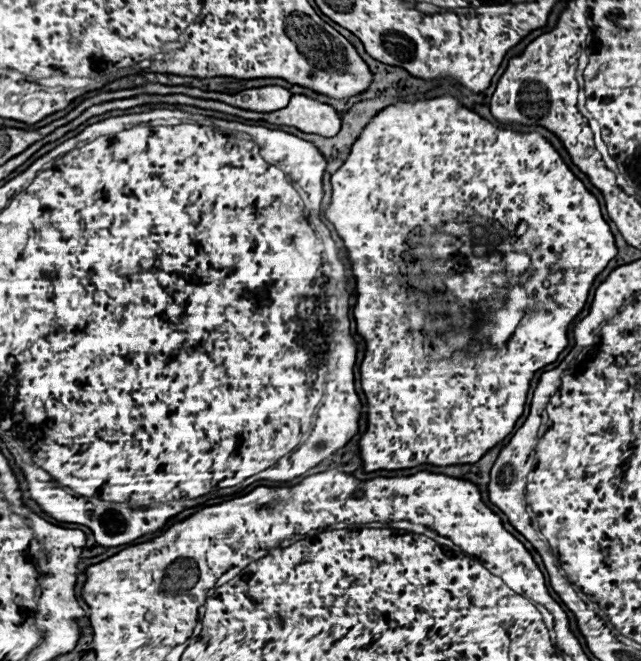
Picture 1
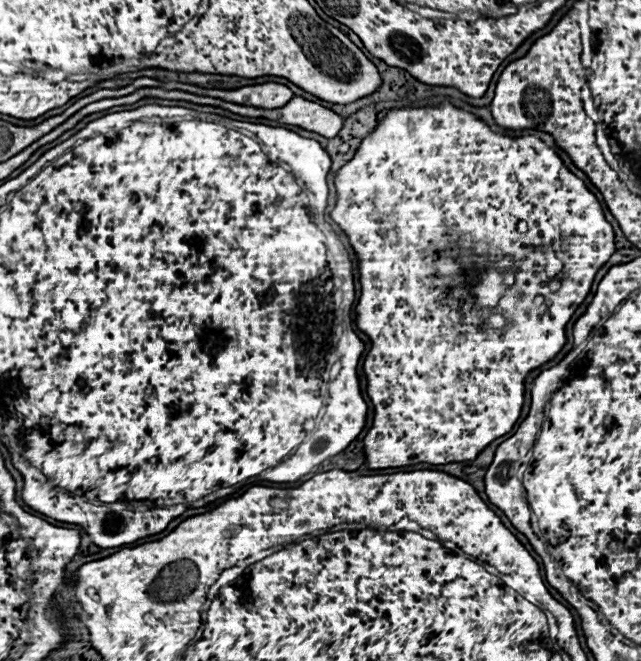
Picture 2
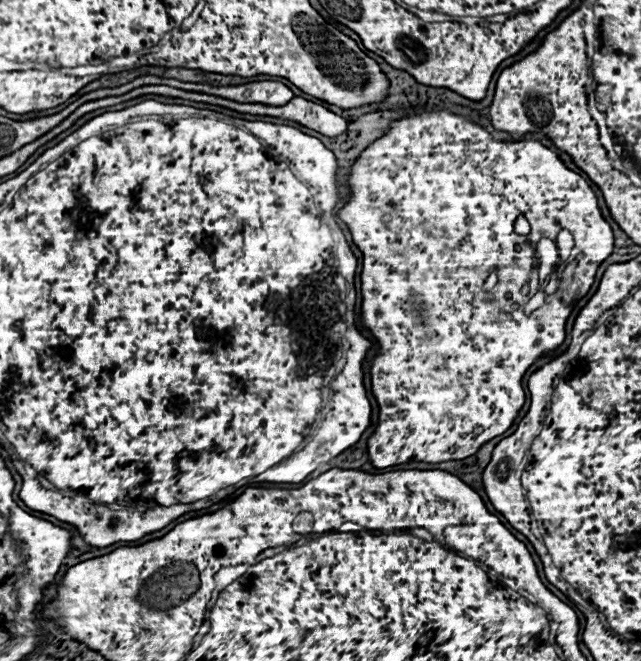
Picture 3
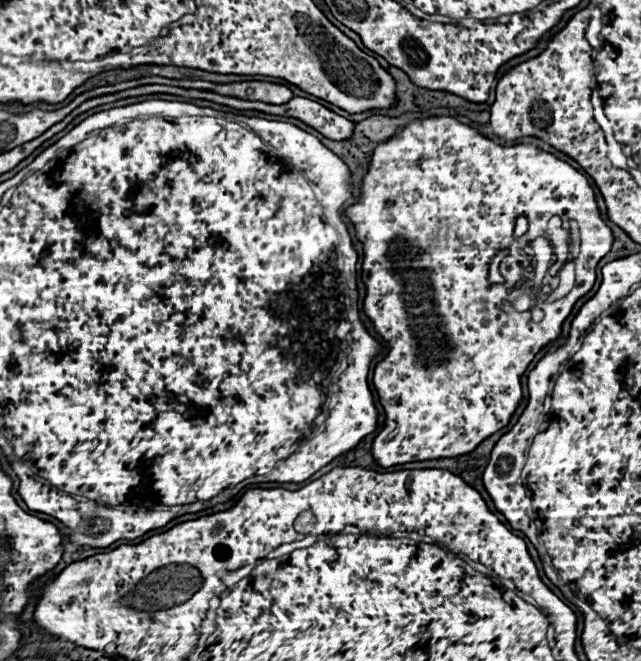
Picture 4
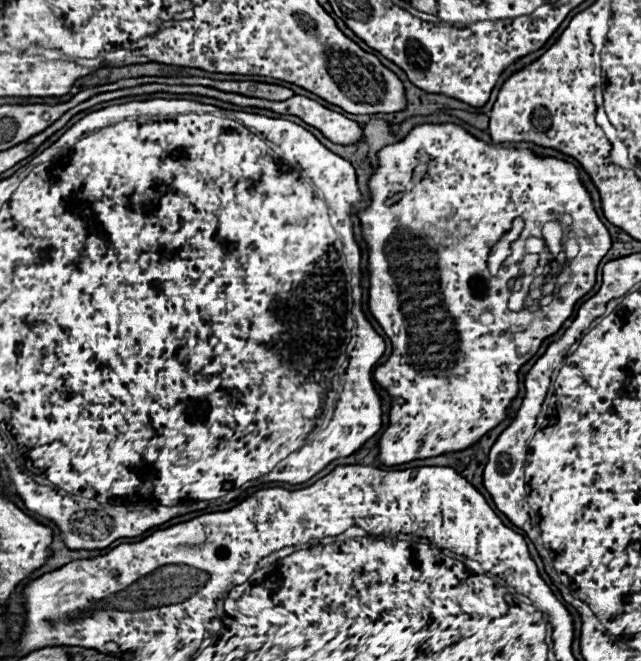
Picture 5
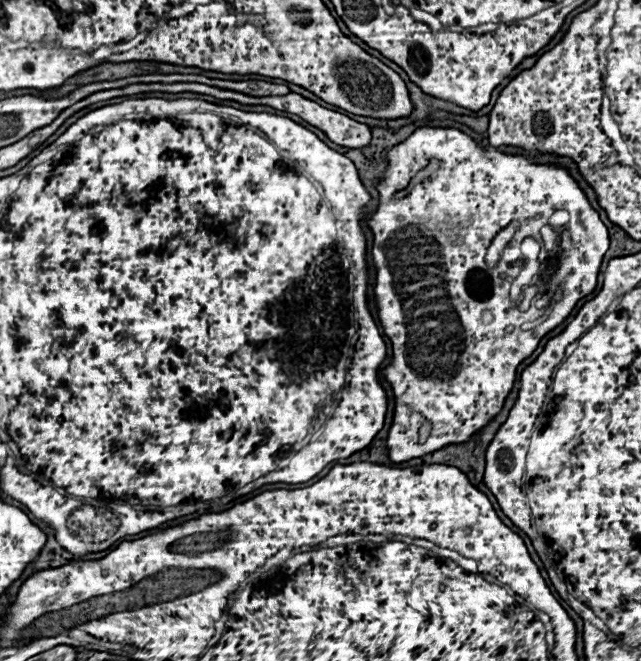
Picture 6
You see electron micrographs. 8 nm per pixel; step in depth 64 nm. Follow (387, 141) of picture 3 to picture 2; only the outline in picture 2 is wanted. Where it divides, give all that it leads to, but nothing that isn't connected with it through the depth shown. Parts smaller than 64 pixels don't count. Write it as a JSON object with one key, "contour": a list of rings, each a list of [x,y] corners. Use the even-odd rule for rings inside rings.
{"contour":[[[442,102],[442,104],[438,104],[438,106],[428,106],[428,108],[398,108],[398,110],[390,110],[390,114],[382,120],[382,126],[378,126],[378,130],[374,130],[374,134],[368,134],[366,138],[364,138],[364,142],[362,142],[362,146],[356,150],[356,154],[354,154],[354,158],[336,174],[336,180],[334,180],[334,184],[336,184],[336,190],[338,190],[338,200],[336,200],[336,208],[332,210],[332,220],[334,222],[338,222],[340,224],[340,228],[346,232],[346,236],[348,236],[348,240],[350,240],[350,244],[352,244],[352,248],[354,248],[354,252],[356,252],[356,256],[358,256],[358,266],[360,266],[360,284],[362,284],[362,294],[360,294],[360,300],[358,300],[358,306],[356,306],[356,324],[358,324],[358,328],[364,332],[364,334],[368,334],[368,338],[372,340],[372,350],[370,350],[370,354],[372,356],[376,356],[376,358],[380,358],[380,360],[376,360],[380,366],[384,364],[384,366],[388,366],[388,370],[394,370],[394,378],[406,378],[406,380],[388,380],[388,382],[368,382],[368,396],[372,398],[372,402],[374,402],[374,426],[372,426],[372,430],[368,432],[372,438],[364,438],[364,452],[366,452],[366,460],[368,460],[368,466],[372,468],[372,470],[378,470],[378,468],[398,468],[398,466],[410,466],[410,464],[420,464],[420,462],[426,462],[426,464],[448,464],[448,462],[466,462],[466,460],[474,460],[492,440],[496,440],[496,438],[500,438],[500,436],[504,436],[504,434],[508,434],[512,428],[514,428],[514,424],[516,424],[516,420],[518,420],[518,416],[520,416],[520,410],[522,410],[522,404],[524,404],[524,380],[526,380],[526,376],[528,376],[528,372],[530,370],[534,370],[534,368],[538,368],[538,366],[542,366],[544,362],[548,362],[548,360],[552,360],[560,350],[562,350],[562,346],[566,344],[566,334],[564,334],[564,330],[566,330],[566,324],[568,324],[568,320],[572,318],[572,314],[576,312],[576,308],[580,306],[580,302],[588,296],[588,292],[590,292],[590,286],[592,286],[592,282],[594,282],[594,276],[596,276],[596,272],[608,262],[608,258],[614,254],[614,230],[612,230],[612,226],[606,222],[606,218],[604,218],[604,214],[602,214],[602,208],[600,208],[600,202],[596,200],[596,196],[586,188],[586,184],[584,184],[584,180],[580,180],[578,176],[574,176],[566,166],[564,166],[564,162],[560,160],[560,156],[552,150],[552,148],[548,148],[540,138],[536,138],[536,136],[526,136],[526,138],[508,138],[503,132],[495,132],[490,130],[482,120],[478,120],[476,116],[472,116],[470,112],[464,112],[464,110],[458,110],[458,108],[454,108],[452,104],[448,104],[448,102]],[[520,220],[526,220],[528,222],[528,232],[526,234],[514,234],[516,232],[516,224],[520,222]],[[562,236],[570,236],[570,248],[568,248],[568,252],[564,252],[564,254],[560,254],[560,258],[564,258],[564,278],[562,278],[562,286],[560,286],[560,290],[558,292],[554,292],[554,294],[550,294],[550,300],[548,302],[544,302],[542,306],[534,306],[534,314],[528,314],[528,310],[530,310],[530,306],[526,306],[526,304],[520,304],[520,308],[518,310],[506,310],[506,300],[500,300],[500,303],[497,307],[493,309],[484,308],[482,306],[470,306],[470,302],[472,302],[472,296],[470,296],[470,292],[468,292],[468,282],[474,286],[474,284],[478,284],[478,276],[482,276],[482,274],[486,274],[486,260],[488,262],[500,262],[502,260],[502,254],[494,254],[494,250],[498,250],[498,246],[494,246],[494,242],[498,242],[498,238],[562,238]],[[446,258],[452,259],[452,266],[450,266],[450,272],[460,272],[460,266],[464,266],[462,268],[462,274],[457,278],[450,278],[450,275],[444,275],[444,260]],[[491,313],[500,313],[506,320],[508,320],[508,324],[506,324],[506,328],[504,330],[497,330],[488,328],[486,326],[486,322],[488,322],[488,316]]]}

